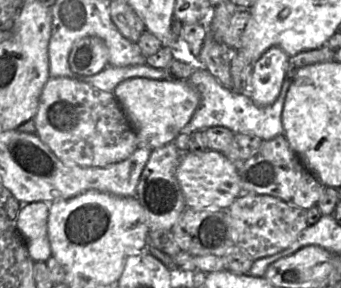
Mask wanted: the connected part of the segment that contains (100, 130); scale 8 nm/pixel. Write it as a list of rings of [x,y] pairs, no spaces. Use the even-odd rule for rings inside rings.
[[[49,77],[33,118],[36,134],[63,162],[81,167],[106,167],[127,159],[139,141],[113,92],[67,77]]]

